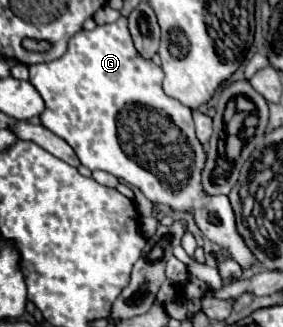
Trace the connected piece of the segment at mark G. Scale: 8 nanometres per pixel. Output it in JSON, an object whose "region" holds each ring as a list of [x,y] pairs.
{"region":[[[117,19],[111,25],[95,27],[93,31],[79,31],[69,39],[67,53],[51,63],[31,65],[31,83],[41,93],[45,101],[45,111],[41,115],[41,125],[65,139],[77,153],[79,161],[87,169],[101,169],[107,171],[129,185],[141,189],[141,193],[157,203],[169,205],[177,211],[191,213],[195,217],[197,227],[201,233],[223,247],[243,269],[259,265],[251,249],[243,243],[235,227],[235,215],[227,195],[203,195],[201,185],[201,171],[205,167],[205,151],[193,131],[193,117],[191,109],[165,95],[161,81],[163,69],[149,59],[143,59],[133,45],[133,39],[127,29],[127,19]]]}

